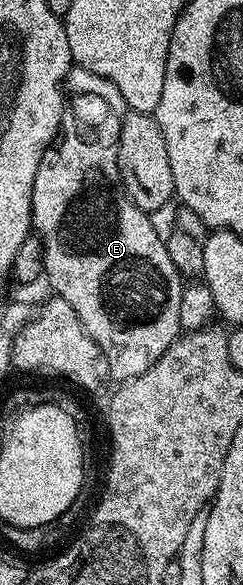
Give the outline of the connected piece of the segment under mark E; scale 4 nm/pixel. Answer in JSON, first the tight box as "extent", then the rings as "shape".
{"extent":[30,67,184,383],"shape":[[[77,67],[71,68],[70,72],[66,74],[64,93],[69,100],[64,105],[60,136],[57,138],[56,144],[47,149],[46,154],[40,159],[40,167],[36,171],[36,179],[32,183],[30,219],[33,232],[42,242],[42,254],[46,264],[45,280],[50,280],[50,285],[54,288],[51,290],[57,296],[63,297],[76,311],[86,334],[92,339],[96,339],[100,351],[104,351],[104,359],[108,359],[110,377],[113,380],[116,379],[115,382],[121,383],[130,381],[136,375],[148,371],[148,367],[152,367],[152,363],[156,363],[156,359],[160,359],[160,355],[164,355],[164,351],[168,351],[168,347],[180,336],[180,295],[184,278],[172,263],[172,259],[168,259],[163,234],[161,232],[158,234],[157,227],[150,222],[151,214],[147,210],[136,207],[130,200],[130,196],[126,194],[126,188],[122,185],[122,176],[118,170],[118,140],[120,139],[122,117],[128,111],[124,103],[124,95],[120,95],[116,83],[112,83],[92,71]]]}

